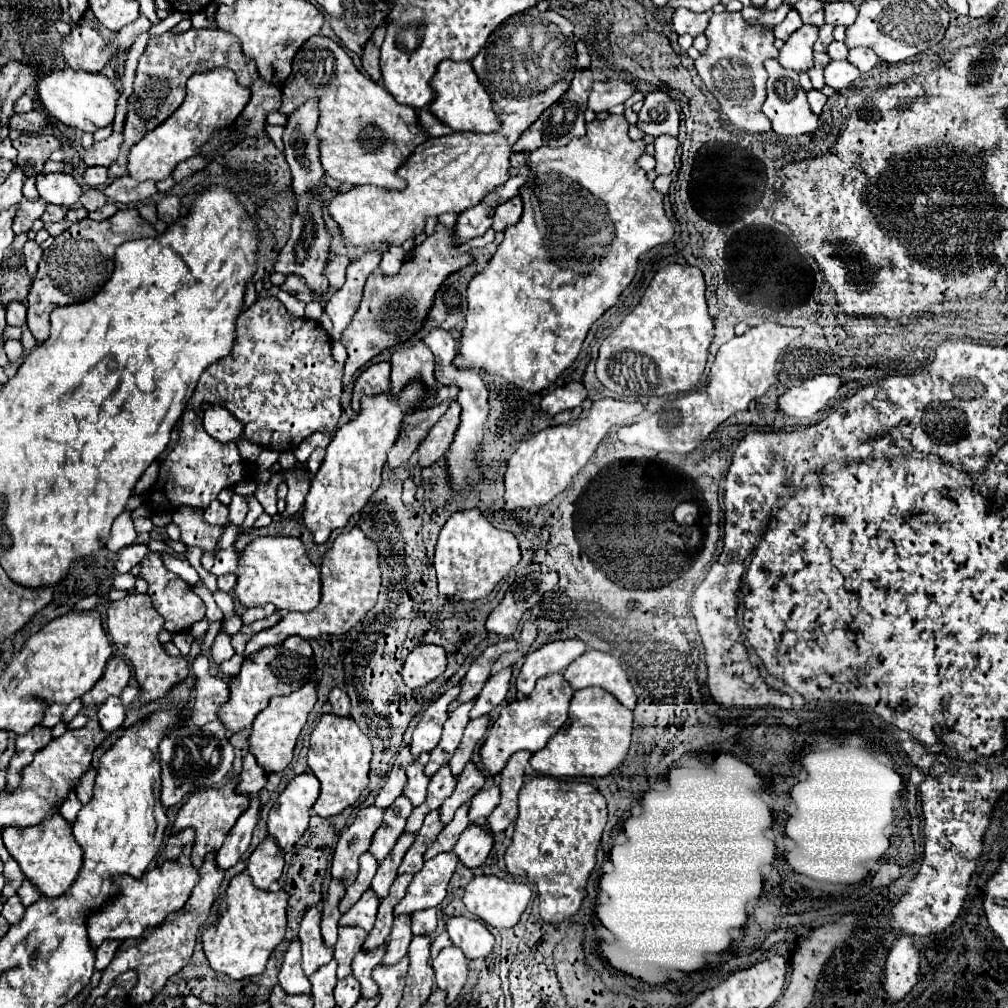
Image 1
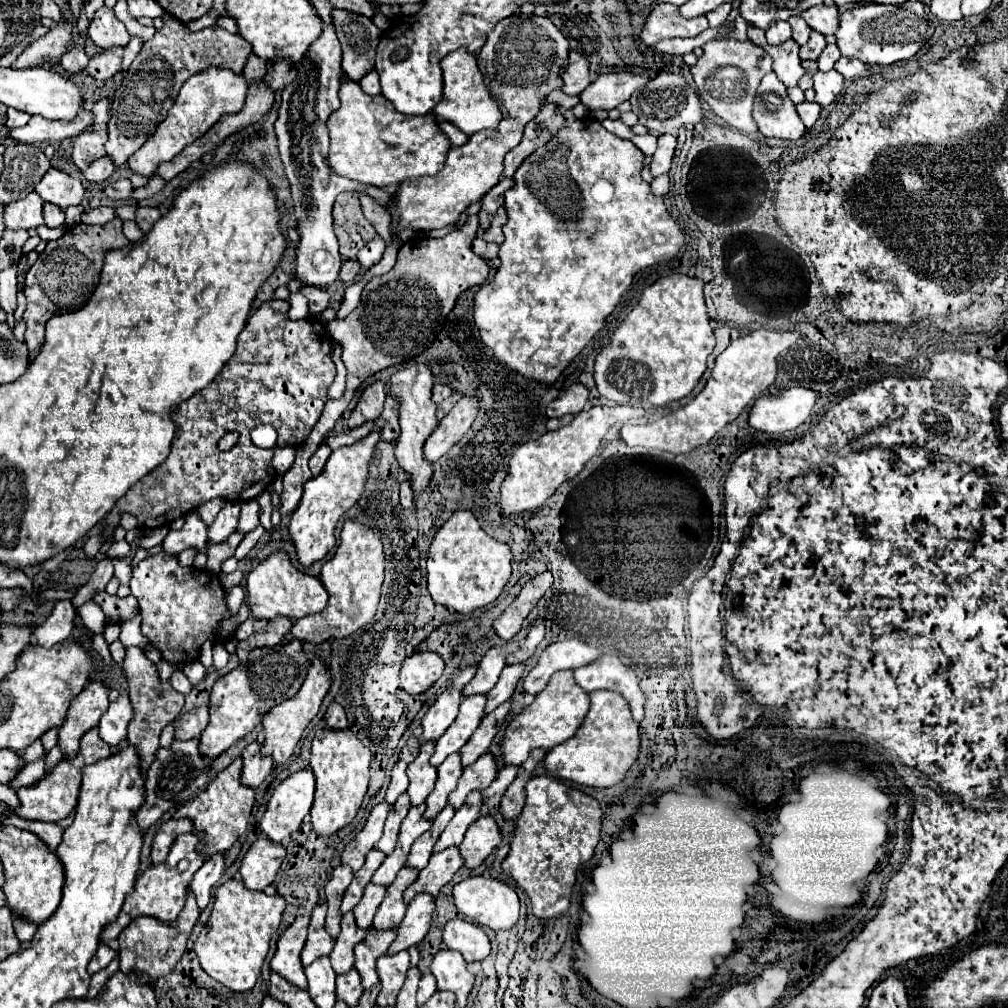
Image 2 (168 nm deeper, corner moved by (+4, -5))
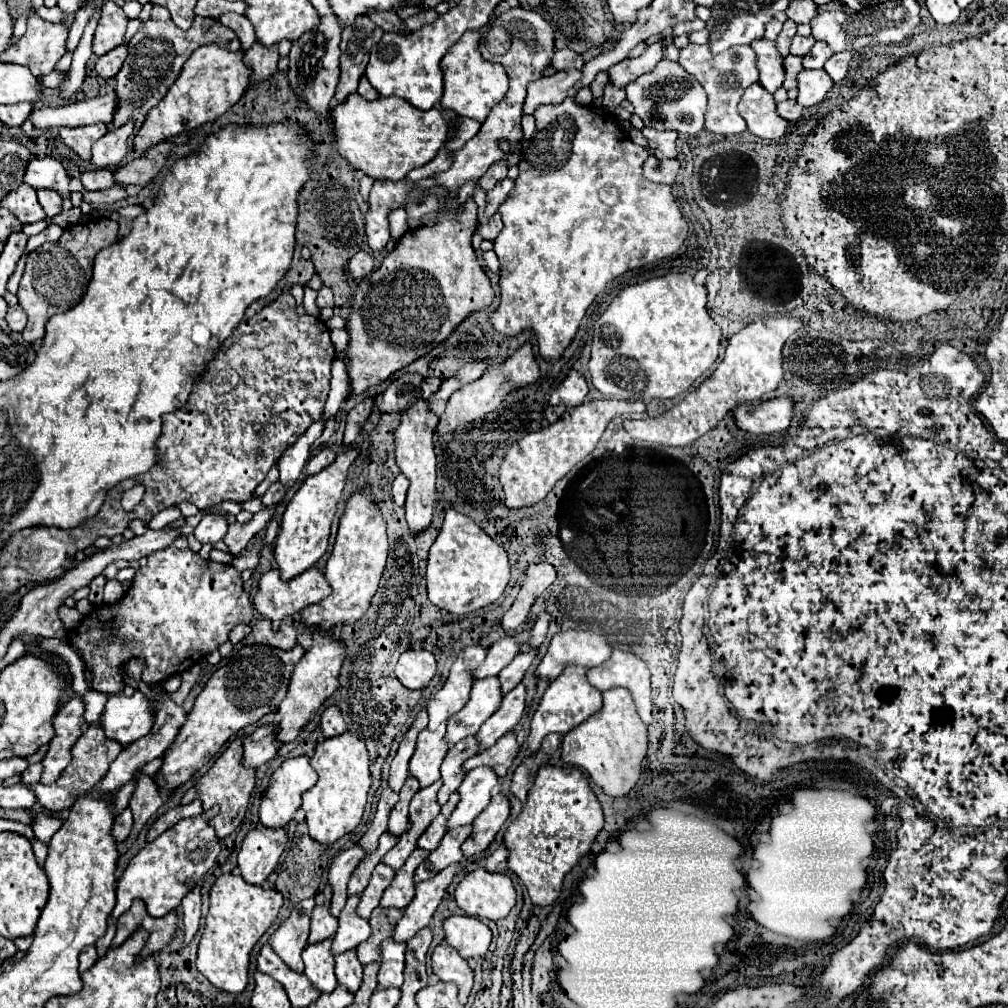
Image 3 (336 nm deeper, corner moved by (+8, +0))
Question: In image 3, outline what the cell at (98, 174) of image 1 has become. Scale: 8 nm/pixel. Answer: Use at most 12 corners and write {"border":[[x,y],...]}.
{"border":[[133,122],[93,144],[91,162],[115,168],[127,154]]}

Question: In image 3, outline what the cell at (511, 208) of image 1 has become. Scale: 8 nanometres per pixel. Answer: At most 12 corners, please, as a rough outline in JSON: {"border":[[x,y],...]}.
{"border":[[495,214],[489,222],[479,224],[485,240],[495,240],[503,226],[501,216]]}

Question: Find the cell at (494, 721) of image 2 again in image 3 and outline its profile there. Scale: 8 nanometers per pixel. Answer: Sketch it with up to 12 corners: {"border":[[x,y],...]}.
{"border":[[525,686],[503,696],[475,734],[481,750],[513,730],[525,708]]}

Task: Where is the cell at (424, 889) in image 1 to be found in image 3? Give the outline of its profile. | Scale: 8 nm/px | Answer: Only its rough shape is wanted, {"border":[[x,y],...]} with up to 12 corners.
{"border":[[471,826],[449,830],[415,870],[415,884],[463,860]]}

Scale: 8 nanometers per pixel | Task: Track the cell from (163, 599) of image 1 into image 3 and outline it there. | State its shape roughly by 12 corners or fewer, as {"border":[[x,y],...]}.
{"border":[[179,536],[69,634],[93,688],[165,682],[253,620],[231,564]]}

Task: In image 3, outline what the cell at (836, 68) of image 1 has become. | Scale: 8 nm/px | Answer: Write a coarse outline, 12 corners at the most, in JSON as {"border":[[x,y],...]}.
{"border":[[801,70],[797,102],[821,104],[833,88],[825,70]]}

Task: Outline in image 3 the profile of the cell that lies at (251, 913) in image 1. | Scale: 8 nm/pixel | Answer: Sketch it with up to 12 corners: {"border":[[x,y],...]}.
{"border":[[223,874],[197,970],[219,990],[247,986],[249,954],[283,906],[277,890]]}

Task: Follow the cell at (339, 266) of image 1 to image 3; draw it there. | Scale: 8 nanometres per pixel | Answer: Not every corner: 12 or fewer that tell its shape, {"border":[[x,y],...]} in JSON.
{"border":[[359,252],[349,262],[351,278],[369,276],[373,262],[369,252]]}

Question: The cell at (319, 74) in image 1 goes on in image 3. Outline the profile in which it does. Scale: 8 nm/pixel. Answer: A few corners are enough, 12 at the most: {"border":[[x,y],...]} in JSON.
{"border":[[355,92],[331,116],[339,154],[403,180],[449,134],[437,108]]}

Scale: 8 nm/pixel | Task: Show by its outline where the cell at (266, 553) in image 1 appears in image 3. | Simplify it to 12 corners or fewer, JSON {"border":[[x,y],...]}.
{"border":[[317,568],[283,580],[259,578],[255,610],[279,624],[331,594]]}

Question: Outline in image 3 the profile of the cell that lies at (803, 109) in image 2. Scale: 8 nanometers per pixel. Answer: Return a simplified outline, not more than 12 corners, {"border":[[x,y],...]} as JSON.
{"border":[[795,100],[779,102],[779,114],[791,122],[803,118]]}

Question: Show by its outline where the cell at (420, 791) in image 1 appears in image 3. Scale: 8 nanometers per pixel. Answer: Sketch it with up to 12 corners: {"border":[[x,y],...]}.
{"border":[[445,726],[423,730],[409,762],[421,788],[439,780],[449,750]]}

